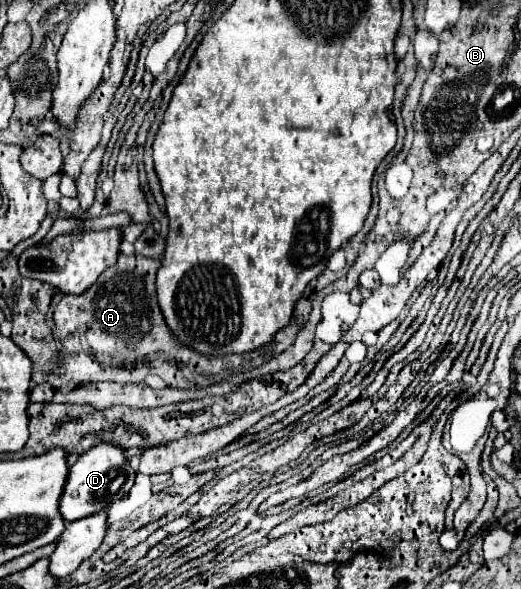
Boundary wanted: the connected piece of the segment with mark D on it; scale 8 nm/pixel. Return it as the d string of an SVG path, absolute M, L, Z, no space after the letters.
M97 443L85 455L81 455L75 465L69 469L67 483L63 487L63 499L59 499L59 513L67 523L83 519L87 515L95 515L115 501L123 499L129 489L133 487L135 471L131 469L129 461L123 457L123 449L113 443Z

